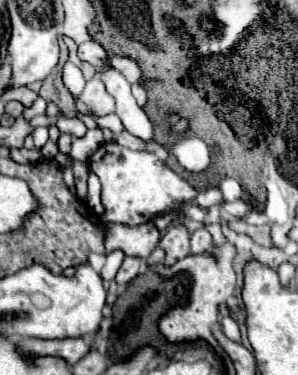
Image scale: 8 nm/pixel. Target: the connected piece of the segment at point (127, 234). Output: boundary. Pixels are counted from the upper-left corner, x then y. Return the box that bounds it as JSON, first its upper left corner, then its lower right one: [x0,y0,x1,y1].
[105,221,159,261]

